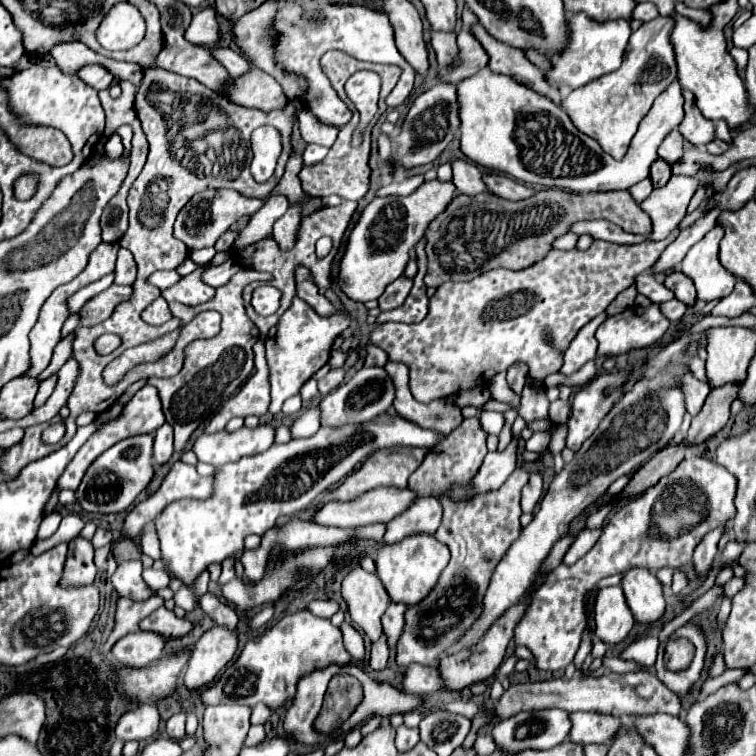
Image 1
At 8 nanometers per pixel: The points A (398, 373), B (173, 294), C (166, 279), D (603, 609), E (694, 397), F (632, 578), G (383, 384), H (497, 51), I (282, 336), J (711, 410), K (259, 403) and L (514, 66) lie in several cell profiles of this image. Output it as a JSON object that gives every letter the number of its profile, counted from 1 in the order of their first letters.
{"A":1,"B":2,"C":3,"D":4,"E":5,"F":6,"G":7,"H":8,"I":9,"J":10,"K":11,"L":8}

